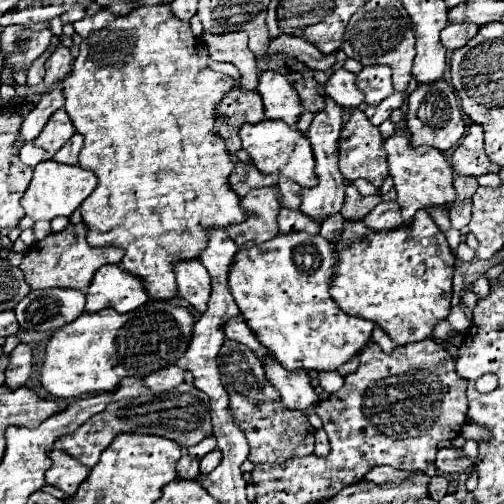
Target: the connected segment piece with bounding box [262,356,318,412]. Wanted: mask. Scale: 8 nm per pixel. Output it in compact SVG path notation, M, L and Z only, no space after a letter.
M272 356L262 358L262 364L270 386L278 390L284 406L304 412L306 408L314 408L318 404L318 396L310 384L306 370L296 370L296 372L286 370Z

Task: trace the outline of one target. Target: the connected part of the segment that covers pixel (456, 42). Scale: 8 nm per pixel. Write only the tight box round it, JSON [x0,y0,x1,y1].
[440,24,478,52]

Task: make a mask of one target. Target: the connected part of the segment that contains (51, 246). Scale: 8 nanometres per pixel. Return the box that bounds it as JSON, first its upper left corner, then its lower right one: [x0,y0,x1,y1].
[20,224,124,292]

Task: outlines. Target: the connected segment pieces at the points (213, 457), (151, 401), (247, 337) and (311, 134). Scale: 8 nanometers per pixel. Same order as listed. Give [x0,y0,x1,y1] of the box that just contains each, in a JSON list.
[[200,450,220,474],[54,388,212,468],[222,318,268,358],[300,98,346,220]]

